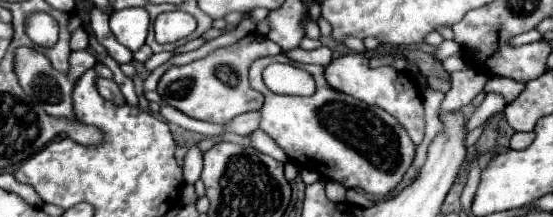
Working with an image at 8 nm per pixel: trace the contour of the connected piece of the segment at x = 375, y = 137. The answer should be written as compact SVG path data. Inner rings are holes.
M279 53L275 57L257 59L249 71L251 85L265 95L259 129L265 131L287 153L287 157L293 163L305 169L313 169L319 177L323 175L327 179L339 181L347 189L361 187L363 191L379 197L393 191L415 157L415 145L409 139L403 125L387 111L375 105L367 105L351 95L345 95L329 87L323 77L321 65L299 67L313 75L317 83L315 95L275 95L273 91L267 91L261 77L263 67L267 67L273 61L291 63L289 57Z

